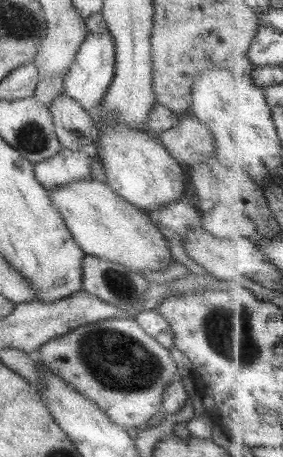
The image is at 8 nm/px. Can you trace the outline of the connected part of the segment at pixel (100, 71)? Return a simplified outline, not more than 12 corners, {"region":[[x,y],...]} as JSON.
{"region":[[108,31],[88,33],[62,79],[83,109],[102,101],[113,77]]}

